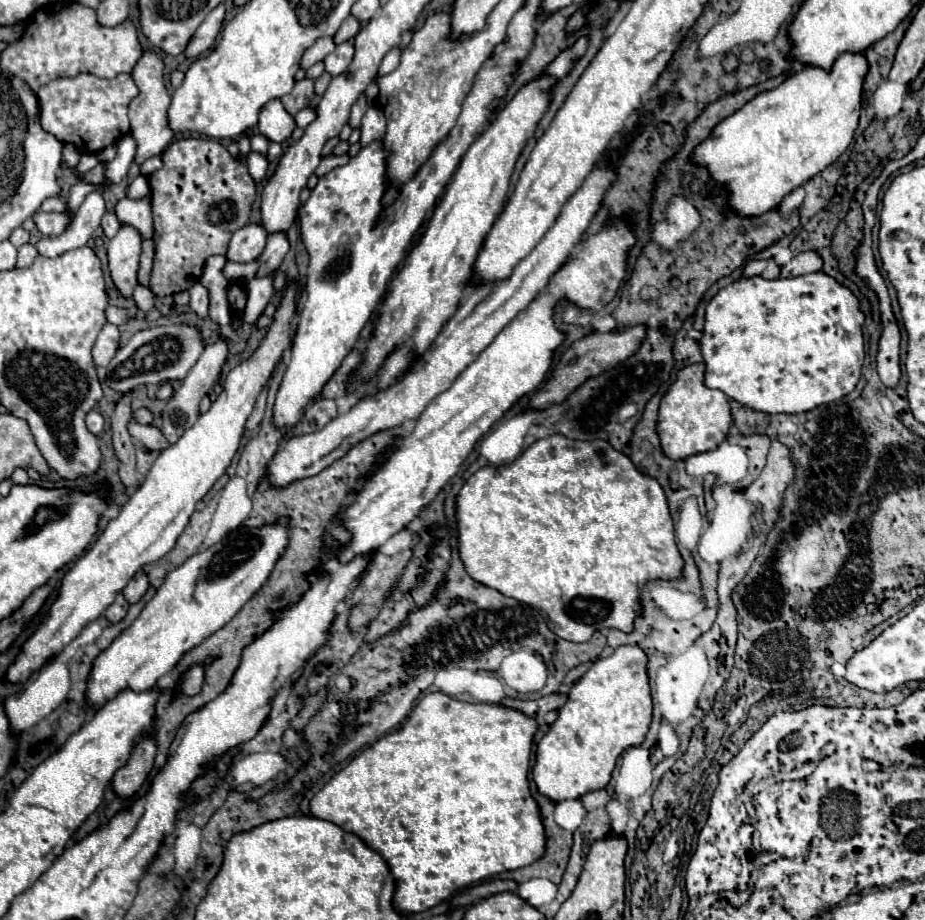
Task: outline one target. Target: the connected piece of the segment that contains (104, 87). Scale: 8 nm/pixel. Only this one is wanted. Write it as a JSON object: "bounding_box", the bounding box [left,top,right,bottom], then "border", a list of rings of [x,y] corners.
{"bounding_box":[37,73,137,153],"border":[[[81,73],[71,79],[55,79],[37,91],[41,127],[59,141],[73,143],[81,153],[97,153],[129,131],[127,107],[137,93],[137,85],[127,73],[113,79],[101,79],[91,73]]]}

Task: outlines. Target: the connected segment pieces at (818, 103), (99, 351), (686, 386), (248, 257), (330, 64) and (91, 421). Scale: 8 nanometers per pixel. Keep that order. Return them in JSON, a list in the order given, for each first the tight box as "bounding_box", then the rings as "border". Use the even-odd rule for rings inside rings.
[{"bounding_box":[691,53,869,217],"border":[[[863,53],[839,55],[831,71],[807,65],[803,71],[787,77],[779,87],[757,95],[743,109],[723,119],[713,129],[709,139],[705,139],[691,153],[691,159],[699,165],[705,165],[717,183],[727,185],[731,209],[735,209],[743,217],[763,215],[765,211],[777,207],[781,199],[795,187],[821,173],[849,147],[849,143],[853,141],[853,133],[859,125],[859,103],[863,93],[865,71],[869,71],[869,63],[865,63]]]},{"bounding_box":[93,323,119,367],"border":[[[107,323],[101,329],[101,333],[99,333],[97,341],[95,341],[95,347],[93,347],[93,359],[95,359],[95,363],[105,367],[111,361],[111,357],[115,355],[117,347],[119,347],[119,329],[115,325]]]},{"bounding_box":[657,363,733,459],"border":[[[695,363],[677,373],[677,381],[663,397],[657,433],[669,459],[687,459],[695,453],[705,453],[719,447],[719,443],[727,439],[731,423],[733,417],[727,395],[719,389],[705,387],[705,363]]]},{"bounding_box":[227,225,267,263],"border":[[[245,225],[233,233],[227,259],[237,263],[253,261],[265,249],[265,241],[267,241],[267,231],[263,225]]]},{"bounding_box":[323,41,355,75],"border":[[[345,41],[345,43],[337,45],[335,51],[329,53],[329,55],[323,59],[323,63],[325,63],[325,71],[329,71],[331,75],[339,75],[339,73],[343,73],[343,71],[349,67],[349,63],[351,63],[353,53],[355,53],[355,51],[353,51],[353,43]]]},{"bounding_box":[85,411,103,435],"border":[[[89,411],[87,417],[85,417],[85,425],[87,425],[87,429],[89,429],[93,435],[101,433],[101,431],[103,431],[103,417],[101,417],[101,413]]]}]

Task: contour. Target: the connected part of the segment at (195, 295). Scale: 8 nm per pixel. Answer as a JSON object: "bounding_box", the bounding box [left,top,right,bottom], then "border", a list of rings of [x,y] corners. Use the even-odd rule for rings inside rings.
{"bounding_box":[189,283,209,319],"border":[[[195,283],[189,289],[189,295],[191,295],[191,303],[189,303],[191,311],[195,311],[199,319],[207,319],[209,317],[209,291],[201,283]]]}

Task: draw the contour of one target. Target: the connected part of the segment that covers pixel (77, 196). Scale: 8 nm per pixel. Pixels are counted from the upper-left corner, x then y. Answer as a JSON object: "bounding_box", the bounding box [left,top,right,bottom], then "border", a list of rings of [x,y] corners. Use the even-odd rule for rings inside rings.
{"bounding_box":[67,181,101,213],"border":[[[79,181],[71,187],[71,197],[67,201],[71,213],[75,213],[79,209],[79,205],[85,201],[85,197],[91,193],[91,191],[97,191],[101,185],[93,185],[93,183],[87,183],[87,181]]]}

